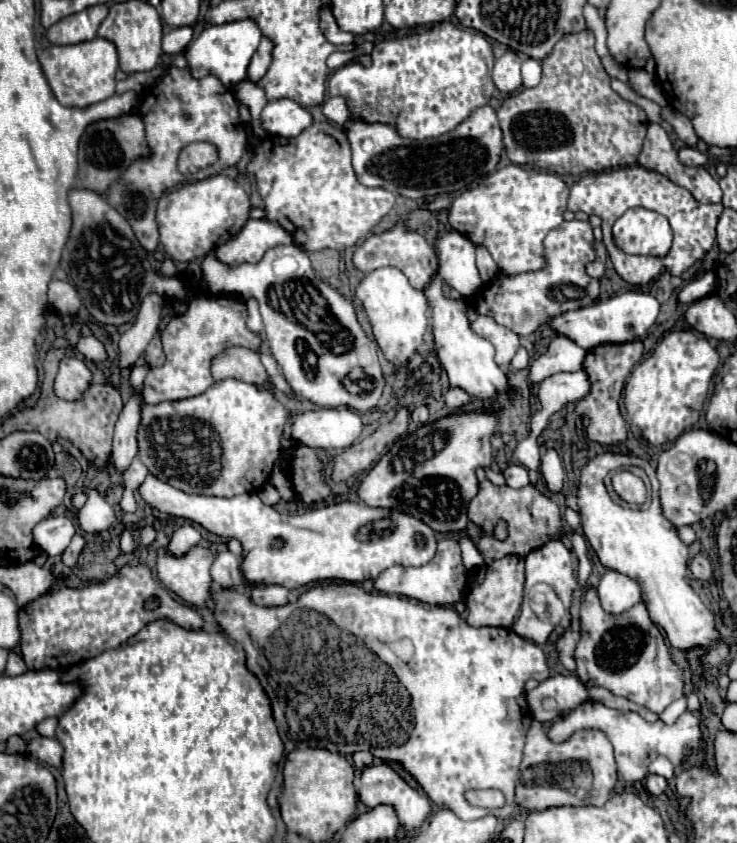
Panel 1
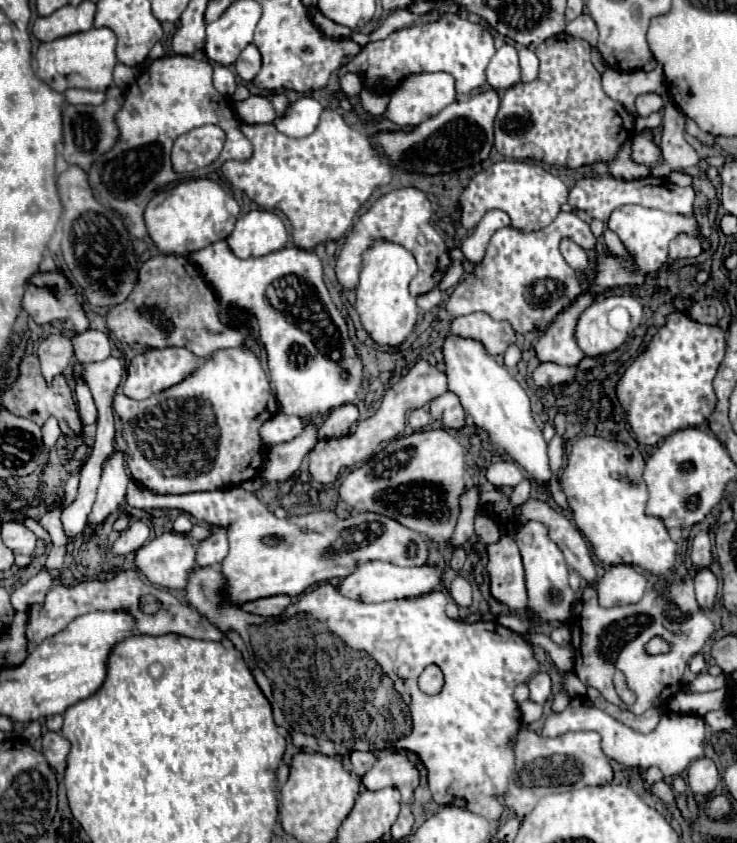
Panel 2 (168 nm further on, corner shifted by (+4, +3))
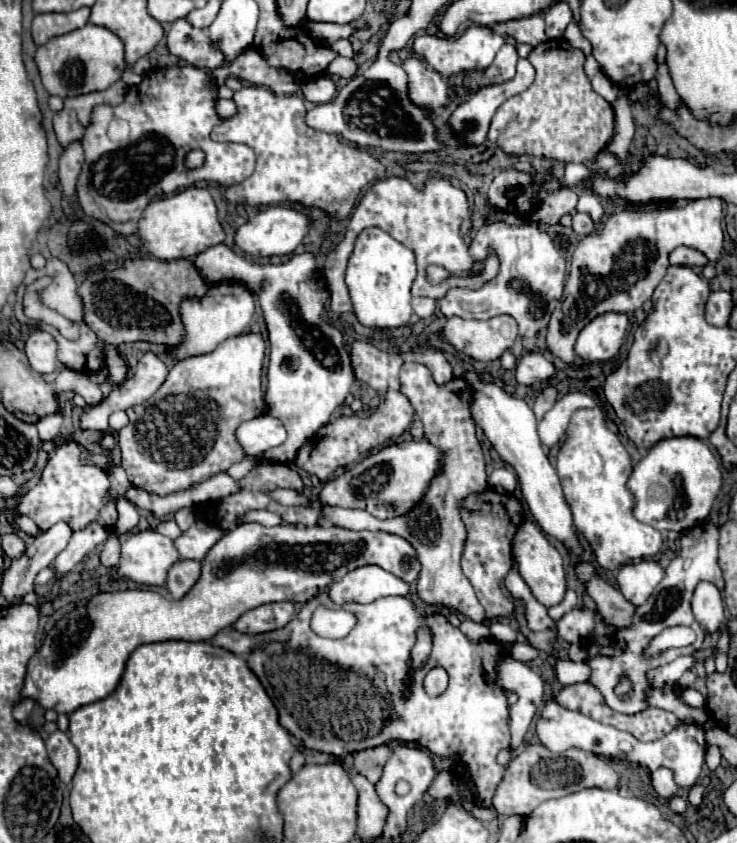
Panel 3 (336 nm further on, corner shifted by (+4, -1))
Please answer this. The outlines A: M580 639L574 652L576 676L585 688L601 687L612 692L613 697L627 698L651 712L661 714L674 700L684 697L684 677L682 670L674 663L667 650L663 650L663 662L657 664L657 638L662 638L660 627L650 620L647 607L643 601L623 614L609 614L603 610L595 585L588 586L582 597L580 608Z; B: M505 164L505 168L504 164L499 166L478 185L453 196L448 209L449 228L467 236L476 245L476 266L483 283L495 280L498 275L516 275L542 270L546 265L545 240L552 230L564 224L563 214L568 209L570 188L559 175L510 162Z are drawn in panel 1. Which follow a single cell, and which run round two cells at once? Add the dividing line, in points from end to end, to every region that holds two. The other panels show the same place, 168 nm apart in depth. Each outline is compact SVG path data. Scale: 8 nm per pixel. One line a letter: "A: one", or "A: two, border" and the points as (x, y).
A: one
B: two, border (476, 245), (482, 245), (486, 249), (496, 263), (500, 274)

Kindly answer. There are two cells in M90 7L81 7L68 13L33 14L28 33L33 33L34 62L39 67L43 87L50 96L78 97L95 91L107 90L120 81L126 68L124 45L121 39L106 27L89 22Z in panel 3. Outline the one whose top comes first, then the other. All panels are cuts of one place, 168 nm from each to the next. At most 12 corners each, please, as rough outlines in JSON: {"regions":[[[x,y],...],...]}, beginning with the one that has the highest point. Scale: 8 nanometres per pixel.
{"regions":[[[90,7],[33,14],[33,47],[89,22]],[[88,23],[35,47],[50,96],[107,90],[124,45]]]}

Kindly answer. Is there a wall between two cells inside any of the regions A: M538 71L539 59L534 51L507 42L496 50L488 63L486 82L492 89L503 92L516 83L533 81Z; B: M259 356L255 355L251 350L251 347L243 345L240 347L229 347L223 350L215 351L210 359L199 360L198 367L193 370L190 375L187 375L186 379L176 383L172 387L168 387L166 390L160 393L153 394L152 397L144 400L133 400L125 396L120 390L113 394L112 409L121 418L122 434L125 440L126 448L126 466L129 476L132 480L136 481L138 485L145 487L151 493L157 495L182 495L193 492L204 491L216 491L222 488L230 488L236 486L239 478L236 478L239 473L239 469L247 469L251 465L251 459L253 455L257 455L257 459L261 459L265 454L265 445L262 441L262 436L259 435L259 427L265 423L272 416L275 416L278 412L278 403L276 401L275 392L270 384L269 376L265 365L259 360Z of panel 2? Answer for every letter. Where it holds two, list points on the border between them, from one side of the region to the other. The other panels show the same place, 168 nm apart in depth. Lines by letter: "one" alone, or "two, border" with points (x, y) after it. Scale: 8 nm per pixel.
A: two, border (518, 47), (517, 56), (521, 81)
B: one

